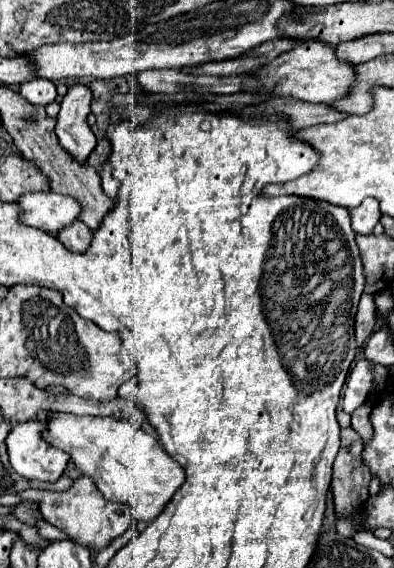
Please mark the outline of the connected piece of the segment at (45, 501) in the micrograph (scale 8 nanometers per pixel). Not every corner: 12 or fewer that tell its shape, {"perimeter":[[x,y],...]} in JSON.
{"perimeter":[[89,477],[55,491],[25,489],[39,513],[89,551],[123,535],[133,513]]}

